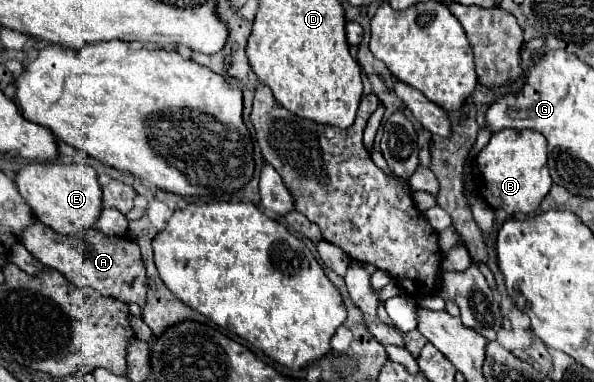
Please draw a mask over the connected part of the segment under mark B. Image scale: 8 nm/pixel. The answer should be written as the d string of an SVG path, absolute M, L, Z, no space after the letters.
M501 130L493 134L489 144L475 158L475 170L477 170L477 186L485 202L495 210L505 210L509 216L531 214L533 210L537 210L537 206L551 188L551 176L547 170L547 140L543 140L543 136L535 130Z

